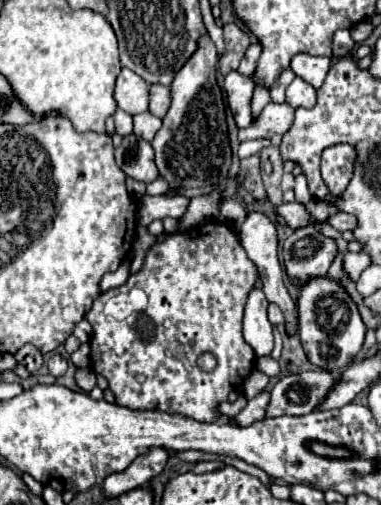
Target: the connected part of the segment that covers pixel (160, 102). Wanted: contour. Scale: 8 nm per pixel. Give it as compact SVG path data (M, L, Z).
M151 84L149 90L149 112L155 114L157 118L163 118L169 110L169 88L161 86L161 84Z

